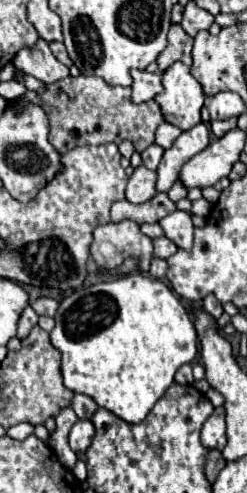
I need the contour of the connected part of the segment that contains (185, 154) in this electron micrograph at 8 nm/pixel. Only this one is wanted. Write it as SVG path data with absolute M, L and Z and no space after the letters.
M204 123L194 125L192 129L184 131L170 149L164 151L162 161L158 165L158 181L156 189L158 191L168 191L176 179L184 163L188 163L196 153L200 153L206 145L210 143L210 131Z

